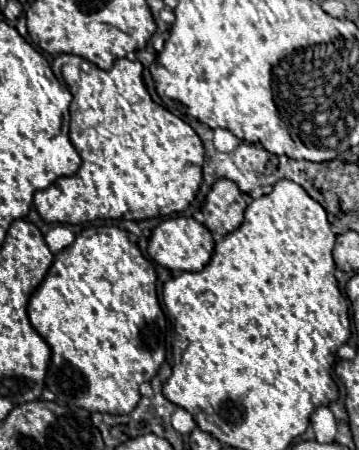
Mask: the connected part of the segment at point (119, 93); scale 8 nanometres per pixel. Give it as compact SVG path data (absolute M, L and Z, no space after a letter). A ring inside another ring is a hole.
M57 55L53 65L51 65L55 77L67 85L67 89L71 91L73 95L73 101L71 101L71 123L69 123L69 139L75 147L75 151L79 153L81 157L81 167L75 175L71 177L61 177L59 181L51 183L47 189L41 189L35 193L33 197L33 205L37 209L37 213L43 217L43 221L47 223L65 223L65 225L79 225L79 223L87 223L87 221L93 221L93 219L125 219L127 213L129 213L129 219L131 221L141 221L141 219L151 219L151 217L167 217L171 213L179 213L183 209L189 207L189 203L195 199L197 191L199 191L199 185L201 185L201 165L203 165L203 159L205 159L205 149L203 149L203 143L199 139L199 135L185 123L181 121L179 117L175 117L173 113L169 113L165 107L157 105L147 89L145 89L145 83L143 83L143 65L139 61L129 61L129 59L117 59L113 63L113 67L109 71L101 71L95 63L79 57L79 55Z

